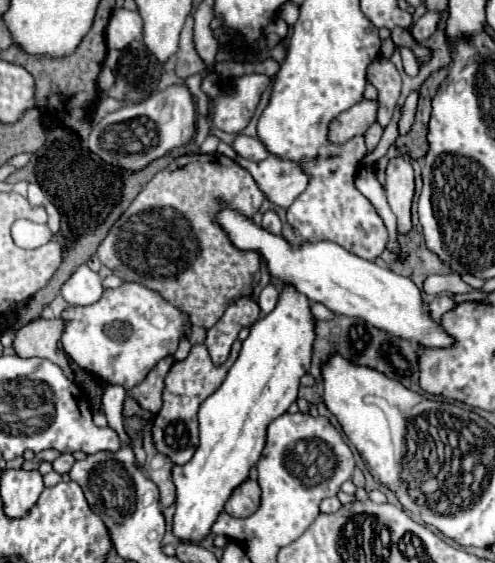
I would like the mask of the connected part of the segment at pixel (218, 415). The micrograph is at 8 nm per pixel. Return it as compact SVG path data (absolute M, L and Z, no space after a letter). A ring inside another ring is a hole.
M284 286L276 308L252 324L250 336L242 342L242 350L234 366L230 368L222 386L208 396L198 412L200 422L200 444L192 460L184 466L174 466L172 478L176 486L176 514L174 514L174 536L184 542L200 540L210 534L210 526L216 516L222 512L224 502L230 498L232 490L240 486L246 478L250 468L258 462L264 442L266 442L266 428L272 420L286 414L288 406L296 400L300 378L310 368L312 356L312 342L314 342L314 324L310 314L310 302L306 296L296 292L290 286Z

